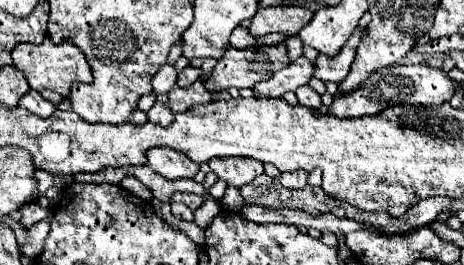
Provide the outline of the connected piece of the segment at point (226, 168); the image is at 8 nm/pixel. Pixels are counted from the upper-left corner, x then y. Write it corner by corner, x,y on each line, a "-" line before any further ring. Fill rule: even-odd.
226,157
226,159
212,159
208,161
210,171
218,175
218,179
226,181
232,187
242,187
250,183
254,177
264,173
262,163
256,159
242,159
242,157

